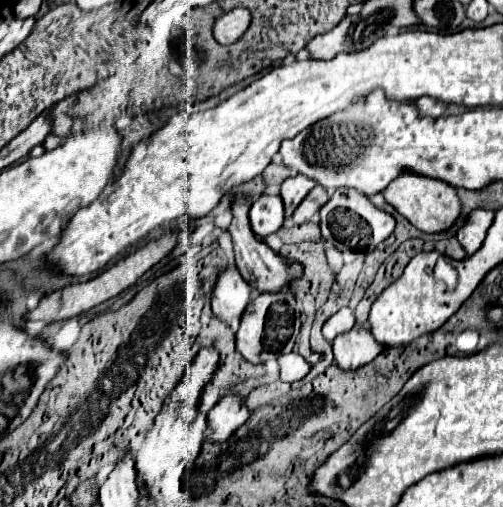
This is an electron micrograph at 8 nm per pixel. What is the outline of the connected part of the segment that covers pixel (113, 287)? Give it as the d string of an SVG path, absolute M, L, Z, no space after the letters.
M177 233L163 235L161 243L159 243L159 239L153 241L153 243L147 243L145 247L141 247L141 249L137 249L133 255L127 255L125 259L117 261L113 267L105 269L101 275L97 275L97 277L91 279L91 281L75 283L75 285L63 287L63 289L59 289L59 291L55 291L55 293L43 297L41 303L39 303L39 307L37 307L35 311L27 313L27 319L43 319L45 323L51 323L51 321L57 321L57 319L69 319L69 317L75 317L75 315L79 315L79 313L85 313L85 311L89 311L91 307L95 307L95 305L99 305L99 303L103 303L103 301L107 301L107 299L119 295L121 291L125 291L129 285L133 285L147 269L151 269L157 261L161 261L161 259L173 249L173 245L175 245L175 235L177 235Z

